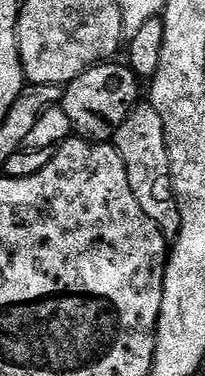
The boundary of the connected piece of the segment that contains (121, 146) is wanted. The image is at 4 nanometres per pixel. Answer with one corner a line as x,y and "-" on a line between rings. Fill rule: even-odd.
137,103
130,115
126,115
126,123
118,127
114,144
118,155
122,155
122,163
126,163
130,191
134,191
138,207
142,207
142,211
146,211
146,215
158,223
165,237
174,239
180,234
182,215
172,191
170,155
166,143
166,127
162,127
162,115
158,115
150,103

